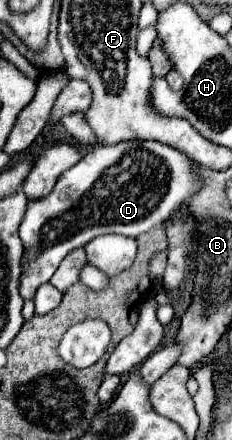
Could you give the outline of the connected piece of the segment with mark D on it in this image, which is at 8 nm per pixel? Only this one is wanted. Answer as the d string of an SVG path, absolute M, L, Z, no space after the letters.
M125 140L119 144L95 146L57 180L49 196L29 202L27 206L19 230L23 240L23 274L19 278L19 292L23 300L31 300L37 288L51 280L53 272L71 250L85 246L101 234L137 238L151 228L165 224L171 212L199 188L201 178L187 156L167 144L155 140Z

